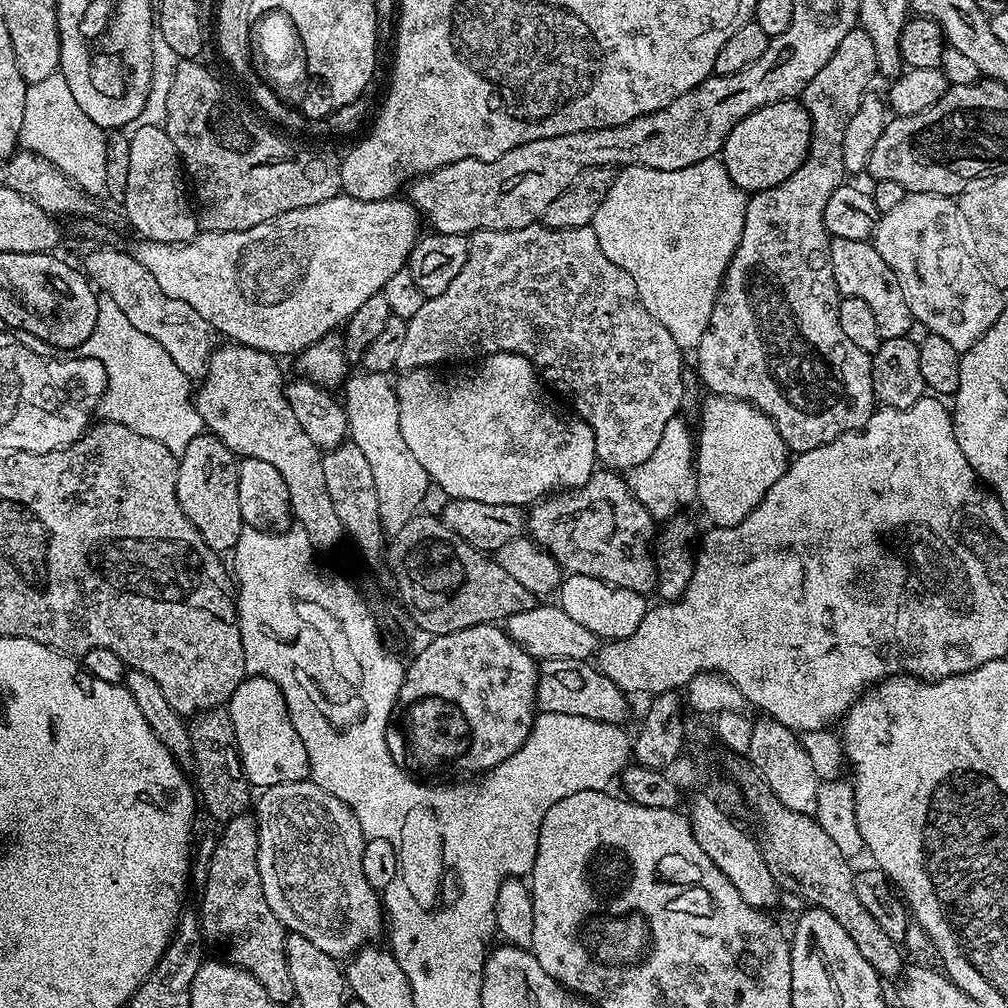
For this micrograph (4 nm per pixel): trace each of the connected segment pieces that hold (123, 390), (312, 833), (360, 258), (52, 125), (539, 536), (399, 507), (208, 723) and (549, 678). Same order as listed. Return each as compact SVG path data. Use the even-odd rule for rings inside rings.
M101 295L99 302L103 310L98 314L94 334L80 345L78 352L81 357L102 362L106 370L108 382L98 400L101 417L134 430L134 434L142 434L142 438L162 442L166 450L184 452L193 438L205 431L196 409L193 381L174 366L170 354L166 354L154 338L142 334L142 330L131 324L130 318L122 314L122 309L111 298Z
M308 780L270 786L259 796L260 801L257 799L254 804L258 830L258 874L262 874L262 894L266 894L270 910L274 910L288 932L310 938L310 942L314 942L314 946L325 954L348 958L371 945L375 941L372 939L385 931L386 913L381 893L372 888L370 882L366 882L366 874L362 874L362 850L366 837L350 806Z
M341 194L334 198L326 198L326 202L318 202L314 206L286 210L286 214L278 214L278 218L270 218L270 222L262 222L262 226L250 226L250 230L200 232L193 240L187 240L185 244L167 244L140 238L135 241L136 245L131 245L130 251L135 260L142 262L142 266L146 266L146 270L150 270L150 274L154 274L154 282L158 282L158 286L162 286L162 290L166 290L166 294L170 294L170 298L178 298L182 302L186 302L186 306L194 306L194 310L198 310L198 314L202 314L202 318L206 318L213 333L220 335L221 332L229 341L245 344L254 350L268 352L277 358L285 358L284 356L292 358L302 350L306 350L306 346L318 342L318 338L322 338L326 333L337 331L345 321L351 318L354 310L358 310L358 306L362 306L362 302L366 302L366 298L383 293L386 278L391 278L393 274L398 274L398 270L406 267L408 255L412 253L412 248L422 232L420 224L422 228L420 213L407 199L359 200L353 196Z
M59 71L50 74L50 78L42 78L42 82L28 85L20 144L50 162L82 191L97 198L105 195L108 145L105 129L99 128L94 118L88 117L82 106L78 106L70 86L66 86L66 78Z
M597 470L582 487L564 490L536 501L526 512L526 532L558 561L565 573L593 576L607 584L645 594L651 593L656 587L656 562L652 549L654 521L646 506L634 498L627 479L615 471Z
M353 371L342 385L342 403L348 416L348 431L351 439L365 442L370 470L374 470L374 490L378 490L380 520L385 533L394 534L406 526L413 516L421 511L420 503L430 489L426 470L414 458L406 438L402 438L402 426L398 426L398 402L393 381L383 372Z
M213 708L199 713L189 725L194 769L196 768L196 788L202 799L202 806L217 822L243 815L251 805L252 787L245 776L237 750L237 735L230 721L227 709Z
M558 658L546 660L539 665L536 677L536 706L540 712L553 712L554 714L578 714L582 718L597 720L603 724L623 725L628 716L629 693L623 692L606 674L602 674L595 663L588 660L571 660L570 658Z

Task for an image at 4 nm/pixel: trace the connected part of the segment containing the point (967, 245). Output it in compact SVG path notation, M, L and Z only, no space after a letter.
M929 192L905 194L894 210L883 213L876 221L874 243L886 266L894 270L902 298L906 298L906 306L910 306L912 311L913 321L917 325L925 324L931 335L946 338L954 350L962 354L968 352L970 346L974 346L974 342L981 340L986 330L998 322L998 314L1002 314L1006 307L1005 289L997 286L980 265L980 259L972 249L970 222L966 222L966 214L962 214L953 197Z

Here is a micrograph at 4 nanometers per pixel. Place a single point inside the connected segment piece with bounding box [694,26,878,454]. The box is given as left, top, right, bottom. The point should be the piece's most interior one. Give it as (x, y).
(774, 340)

